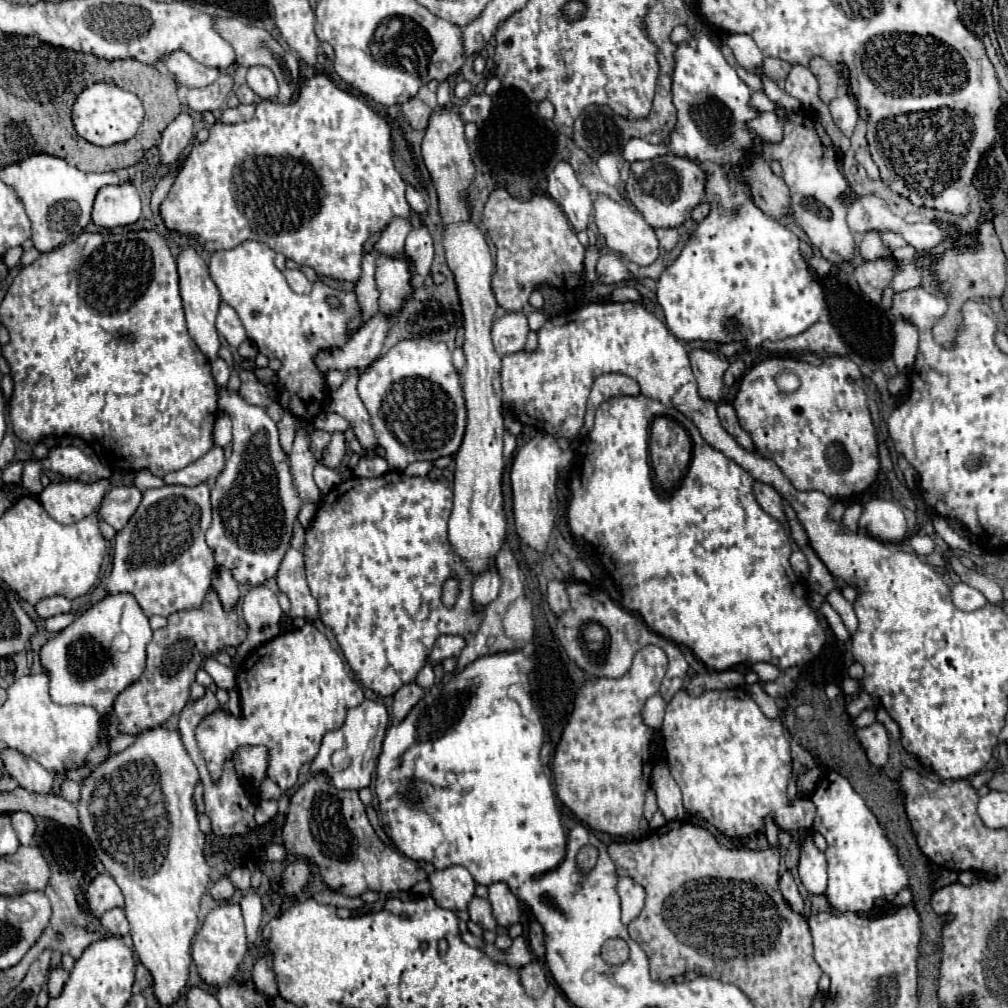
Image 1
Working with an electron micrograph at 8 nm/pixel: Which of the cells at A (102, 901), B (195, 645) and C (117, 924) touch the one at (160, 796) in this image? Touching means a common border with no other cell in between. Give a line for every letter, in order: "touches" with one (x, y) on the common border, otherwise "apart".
A: touches (118, 886)
B: touches (153, 728)
C: touches (128, 921)

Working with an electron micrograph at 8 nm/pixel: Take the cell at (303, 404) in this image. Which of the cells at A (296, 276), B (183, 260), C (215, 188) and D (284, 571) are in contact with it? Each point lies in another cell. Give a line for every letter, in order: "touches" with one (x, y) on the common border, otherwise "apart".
A: touches (292, 289)
B: touches (214, 283)
C: touches (247, 240)
D: apart

